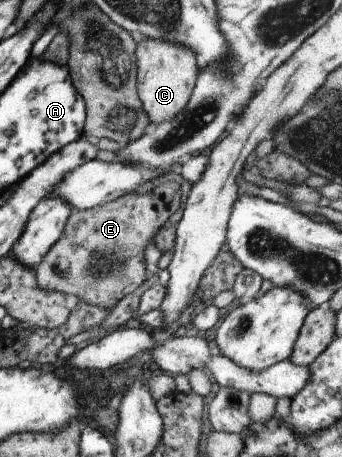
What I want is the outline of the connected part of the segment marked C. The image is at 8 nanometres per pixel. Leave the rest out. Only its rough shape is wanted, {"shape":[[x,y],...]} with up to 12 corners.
{"shape":[[143,38],[137,92],[151,125],[186,108],[199,72],[186,46]]}

